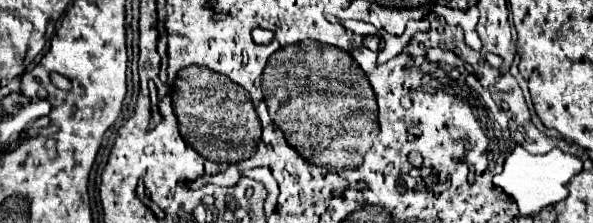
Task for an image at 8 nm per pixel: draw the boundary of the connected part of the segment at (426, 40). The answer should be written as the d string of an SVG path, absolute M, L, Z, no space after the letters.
M430 28L429 32L419 32L415 34L414 38L417 42L411 41L410 46L414 46L415 43L422 43L427 48L431 48L433 46L439 47L439 42L437 39L437 35L439 36L438 31L439 30L437 28Z

